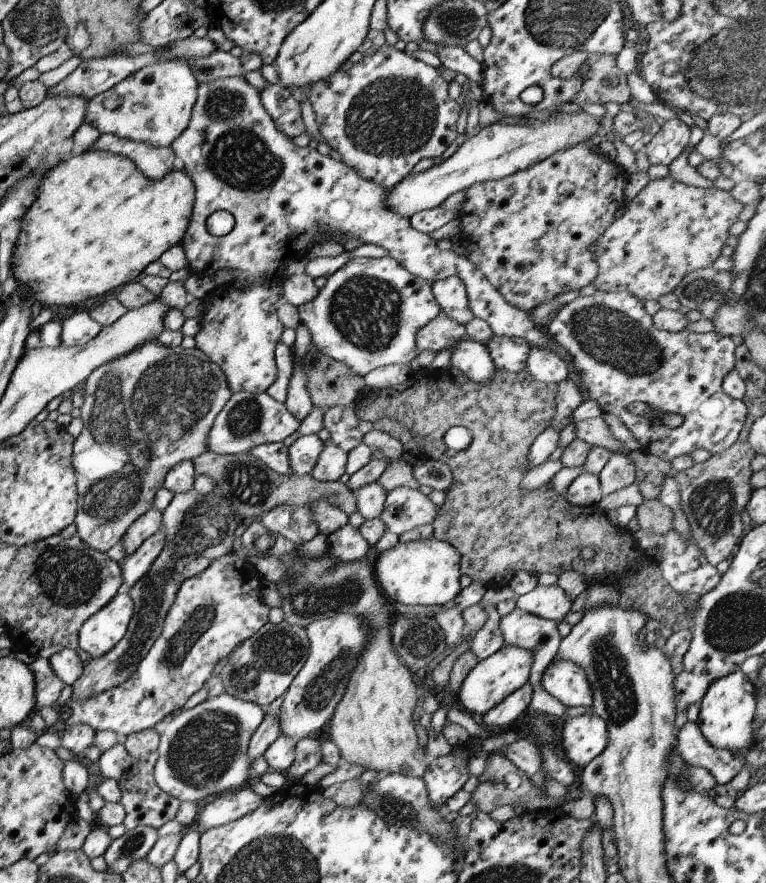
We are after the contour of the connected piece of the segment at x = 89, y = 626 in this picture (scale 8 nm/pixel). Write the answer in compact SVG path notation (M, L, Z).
M121 589L103 608L79 626L77 645L90 659L106 654L126 632L132 616L132 600Z

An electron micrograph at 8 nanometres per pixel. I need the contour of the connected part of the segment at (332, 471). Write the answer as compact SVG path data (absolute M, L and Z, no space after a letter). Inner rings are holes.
M325 445L307 476L324 483L337 481L345 472L346 456L347 453L336 445Z

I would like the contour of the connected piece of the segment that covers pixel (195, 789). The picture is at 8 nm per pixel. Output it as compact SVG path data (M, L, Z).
M225 692L207 697L189 710L181 708L169 714L153 726L158 735L158 758L154 765L156 786L177 801L199 805L219 793L246 786L249 772L246 749L263 718L263 708Z

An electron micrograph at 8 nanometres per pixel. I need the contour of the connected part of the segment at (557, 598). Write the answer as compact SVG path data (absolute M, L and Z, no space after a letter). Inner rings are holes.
M536 584L531 592L515 599L516 609L549 621L562 620L572 602L557 584Z

